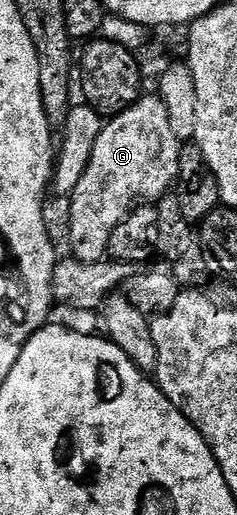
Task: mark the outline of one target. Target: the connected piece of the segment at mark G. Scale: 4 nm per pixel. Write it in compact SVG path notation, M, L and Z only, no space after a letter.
M158 95L141 96L136 103L115 114L105 125L94 143L88 166L74 188L69 201L69 240L76 260L88 264L100 263L109 250L111 234L120 222L140 202L157 202L178 181L178 156L181 144L171 131L170 118L167 117L166 104Z

